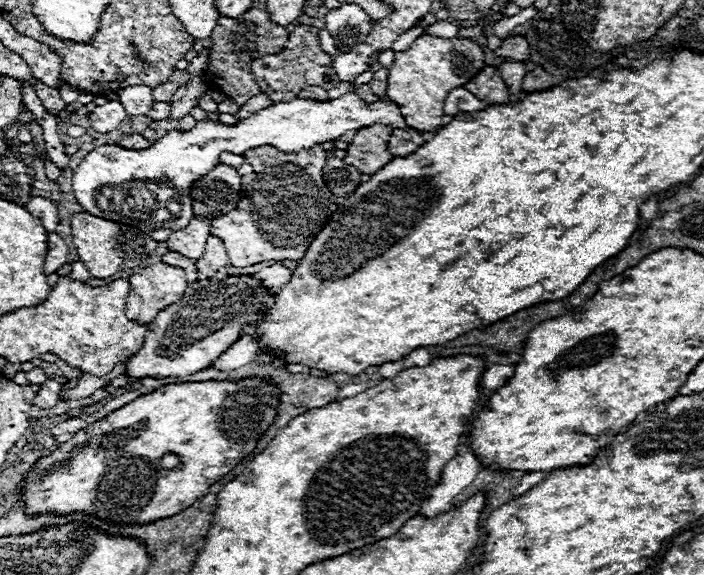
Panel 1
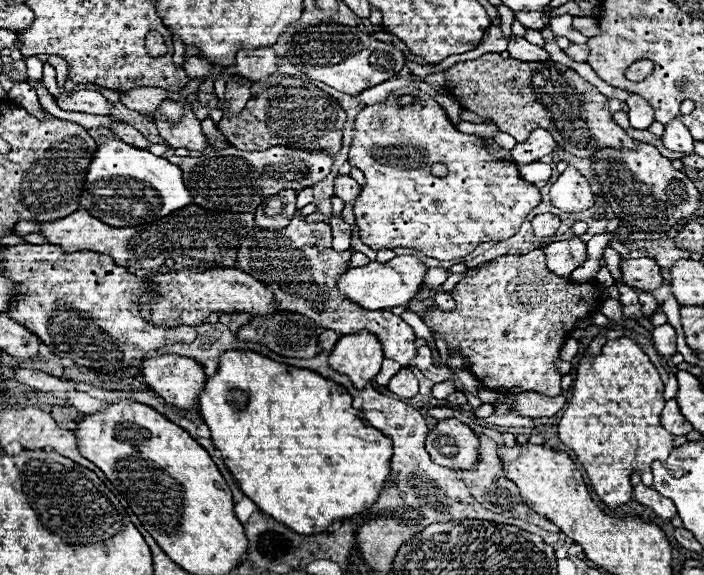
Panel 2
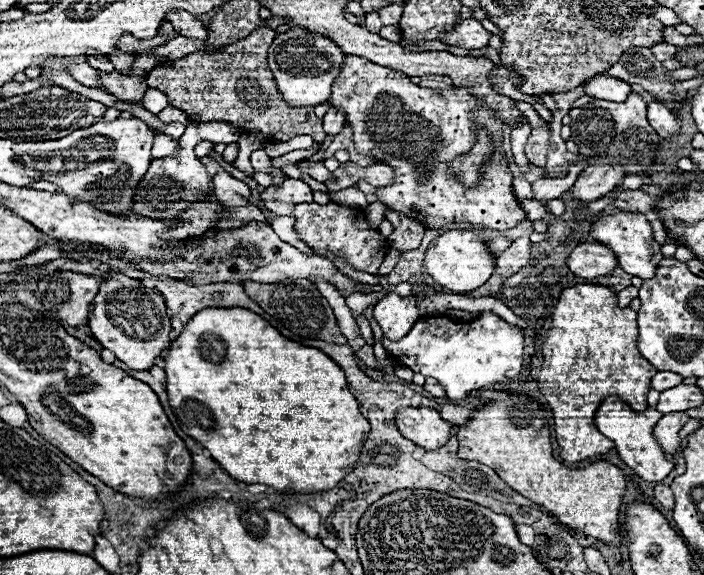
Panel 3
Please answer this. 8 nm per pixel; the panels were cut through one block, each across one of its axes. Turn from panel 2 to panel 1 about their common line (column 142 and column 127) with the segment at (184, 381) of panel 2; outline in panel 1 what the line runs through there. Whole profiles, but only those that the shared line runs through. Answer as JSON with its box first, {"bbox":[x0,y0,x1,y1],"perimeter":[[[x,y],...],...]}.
{"bbox":[126,276,272,380],"perimeter":[[[254,276],[208,278],[202,280],[202,284],[190,284],[184,298],[162,310],[150,324],[144,348],[126,360],[126,376],[132,380],[148,376],[188,376],[208,368],[240,338],[248,314],[254,316],[266,310],[270,298],[272,292],[262,288],[262,282]]]}

